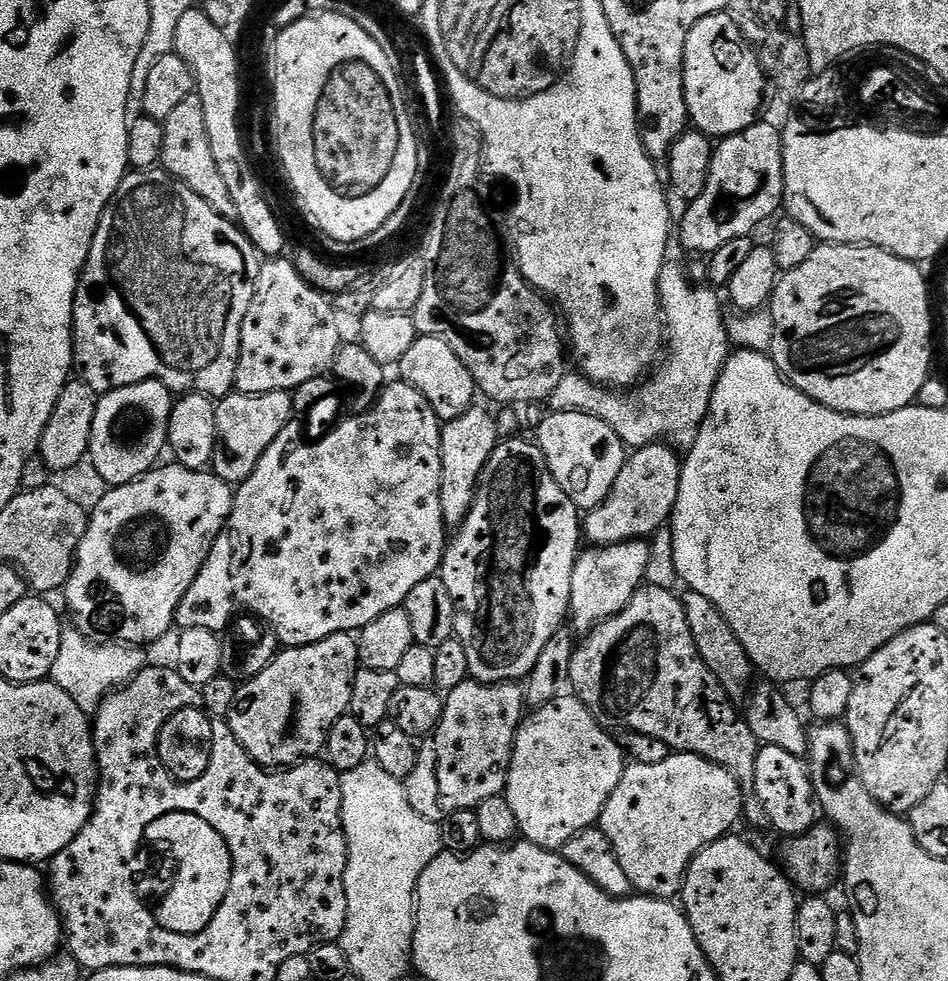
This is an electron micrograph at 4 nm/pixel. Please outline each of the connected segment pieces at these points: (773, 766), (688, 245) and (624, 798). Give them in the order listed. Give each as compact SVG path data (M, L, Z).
M766 744L757 747L754 776L750 785L754 799L768 815L769 825L791 838L807 832L818 820L818 805L812 790L812 778L807 763L801 757L782 750L782 746Z
M757 122L733 136L723 137L713 147L706 186L698 198L687 201L684 217L678 220L680 244L692 254L711 254L731 240L752 236L755 228L767 216L775 217L784 197L784 160L782 157L782 132L772 124Z
M676 752L669 754L666 762L658 762L654 766L629 763L600 814L598 827L610 840L610 846L614 848L614 854L633 889L645 896L666 900L683 889L684 874L695 856L707 844L729 835L736 823L741 823L745 797L740 796L740 791L742 785L730 770L698 754Z

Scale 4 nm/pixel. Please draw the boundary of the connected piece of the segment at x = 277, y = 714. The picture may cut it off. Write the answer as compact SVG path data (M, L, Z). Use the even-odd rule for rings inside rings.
M350 632L330 634L313 644L277 651L271 662L257 676L243 681L236 689L234 706L230 706L226 717L234 738L238 738L252 760L269 770L319 757L323 753L330 726L350 709L352 687L359 667L356 636Z

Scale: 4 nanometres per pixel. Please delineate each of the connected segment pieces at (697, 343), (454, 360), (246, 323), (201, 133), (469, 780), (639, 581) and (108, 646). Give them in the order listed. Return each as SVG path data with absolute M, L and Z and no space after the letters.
M672 262L665 263L661 269L657 290L666 329L666 352L668 348L664 365L660 369L657 367L651 373L653 376L649 375L632 390L637 392L629 396L624 393L627 391L613 390L572 370L558 382L558 386L554 386L546 404L553 412L581 412L606 422L606 426L610 426L610 430L614 430L614 434L618 434L618 438L632 450L661 441L664 435L668 435L669 445L687 450L696 440L700 423L708 413L712 390L730 355L726 318L722 316L719 298L712 293L715 291L708 286L697 286L685 269L683 272Z
M417 335L414 346L410 346L406 354L402 354L398 371L399 379L405 384L413 384L422 398L430 402L434 414L442 422L458 418L465 410L473 407L475 400L472 399L478 396L474 378L470 370L466 370L462 358L458 358L458 354L454 354L454 350L450 350L450 346L446 346L446 342L442 342L442 338L437 336Z
M268 258L260 269L255 269L252 297L240 327L240 357L236 363L235 391L246 394L267 392L291 393L310 378L329 371L333 355L342 343L340 328L336 325L337 311L330 305L329 297L318 292L298 274L288 258Z
M193 94L182 98L178 106L174 106L169 116L162 121L164 137L162 138L160 164L164 171L169 172L176 180L180 180L198 198L210 202L210 206L218 214L235 217L234 204L230 198L230 190L226 190L226 182L222 174L218 174L218 166L214 162L214 154L210 151L210 138L206 134L206 116L202 112L202 98Z
M471 678L444 696L442 718L436 729L423 737L414 770L403 780L404 793L422 818L445 820L458 810L475 810L486 798L501 795L512 761L512 743L526 712L519 683L482 684Z
M633 538L617 544L588 546L577 555L570 578L570 628L573 633L587 634L596 625L621 611L636 589L645 583L651 547L643 539Z
M68 626L60 633L58 658L54 658L50 680L62 690L66 690L66 694L74 698L80 709L92 714L109 692L127 684L149 663L144 652L147 651L135 644L97 642L83 636L75 626Z

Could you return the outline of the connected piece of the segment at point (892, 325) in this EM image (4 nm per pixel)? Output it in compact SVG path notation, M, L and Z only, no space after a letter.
M817 243L816 249L797 268L787 269L777 279L776 289L772 292L770 315L773 318L773 342L770 355L776 369L798 390L802 390L814 402L835 412L845 412L851 416L881 416L897 412L915 405L919 390L930 378L932 368L932 308L928 305L928 284L919 272L917 265L903 260L882 248L861 246L859 244Z

